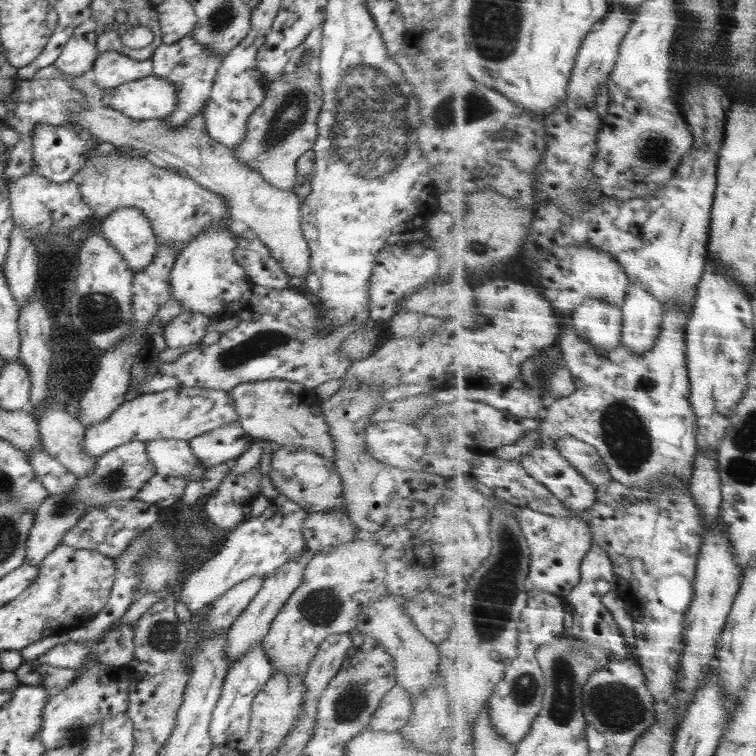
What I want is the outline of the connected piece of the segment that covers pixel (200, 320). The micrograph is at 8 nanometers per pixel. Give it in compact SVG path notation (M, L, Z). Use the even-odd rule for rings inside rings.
M182 311L166 324L162 337L168 348L188 348L202 342L208 325L210 325L209 316L199 312Z

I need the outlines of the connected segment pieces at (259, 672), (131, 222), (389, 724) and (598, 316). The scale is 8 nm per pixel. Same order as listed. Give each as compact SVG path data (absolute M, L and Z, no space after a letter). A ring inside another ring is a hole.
M263 641L255 644L244 656L231 664L221 688L220 698L211 714L209 736L213 747L224 746L238 750L248 735L252 701L273 673L274 668L264 653Z
M117 208L112 214L101 220L98 229L101 231L101 235L108 240L108 243L124 257L124 261L133 273L144 270L158 251L158 240L152 230L151 222L137 208Z
M393 686L381 700L370 719L371 732L388 734L398 731L409 721L412 712L412 698L401 686Z
M593 296L568 317L575 325L575 331L593 348L610 352L623 344L625 316L618 304Z

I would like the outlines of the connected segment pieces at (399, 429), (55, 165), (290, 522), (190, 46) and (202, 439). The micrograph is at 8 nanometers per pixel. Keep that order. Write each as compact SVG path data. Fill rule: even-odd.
M394 420L370 423L365 428L365 447L375 461L402 470L420 472L418 458L426 452L426 438L413 423Z
M36 124L32 139L34 139L34 154L32 154L34 162L32 172L44 176L44 179L55 184L73 181L76 175L80 173L80 168L87 163L88 155L92 153L92 149L96 147L94 140L90 140L90 137L81 137L76 134L76 130L56 128L56 126L50 126L50 124Z
M279 492L260 516L247 518L230 530L220 551L184 578L176 592L177 601L186 605L194 615L243 580L254 576L262 579L272 576L283 564L294 560L307 548L302 531L308 514L296 501L292 502Z
M193 32L188 33L174 44L162 43L152 54L153 74L169 80L177 88L177 105L176 110L170 113L168 118L163 120L170 127L182 127L188 125L192 117L205 107L206 101L209 100L214 77L224 56L213 54L209 48L205 48L197 40L193 39Z
M226 423L222 427L189 440L194 456L205 468L234 462L253 440L240 423Z

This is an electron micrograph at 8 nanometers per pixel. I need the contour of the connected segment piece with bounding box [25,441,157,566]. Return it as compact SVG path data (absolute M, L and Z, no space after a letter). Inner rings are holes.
M132 441L108 450L99 456L93 471L84 478L78 478L75 486L63 494L50 494L37 508L35 521L30 529L25 552L25 563L39 566L62 541L64 533L75 525L90 508L102 503L134 499L139 490L157 473L149 459L146 443Z

